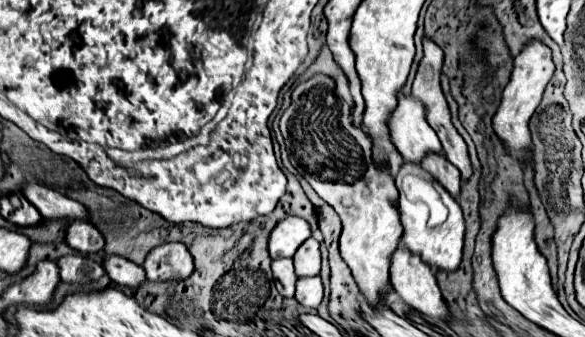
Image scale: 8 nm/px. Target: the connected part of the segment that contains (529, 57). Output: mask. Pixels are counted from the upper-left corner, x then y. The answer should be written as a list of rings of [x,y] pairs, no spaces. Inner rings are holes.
[[[533,40],[531,44],[527,44],[523,48],[523,52],[515,58],[515,66],[511,70],[511,78],[507,82],[507,86],[503,88],[501,94],[501,104],[499,110],[493,116],[493,130],[499,136],[499,140],[505,144],[507,152],[523,166],[533,166],[533,140],[531,140],[531,132],[529,132],[529,118],[533,116],[535,108],[541,102],[543,90],[549,84],[553,76],[553,60],[551,60],[551,50],[539,42]]]

